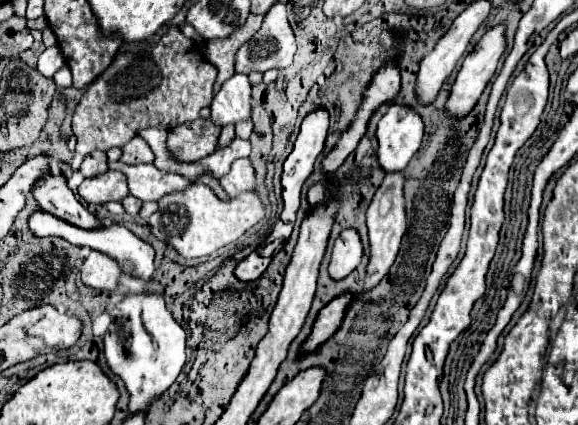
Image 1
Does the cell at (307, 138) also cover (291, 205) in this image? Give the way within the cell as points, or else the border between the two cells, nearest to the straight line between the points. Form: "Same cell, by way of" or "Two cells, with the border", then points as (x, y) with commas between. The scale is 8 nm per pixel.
Same cell, by way of (301, 167)

